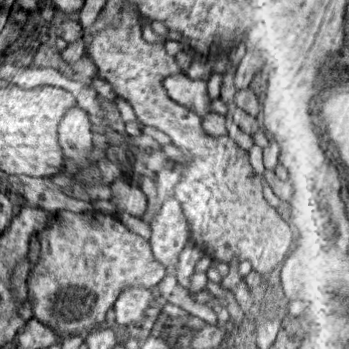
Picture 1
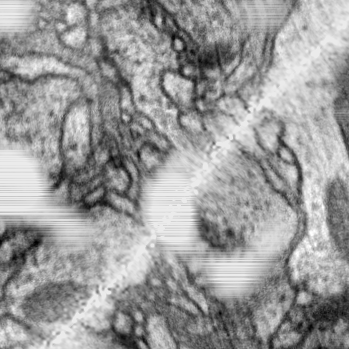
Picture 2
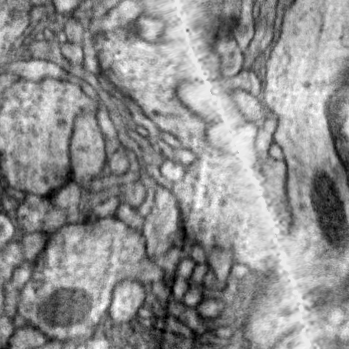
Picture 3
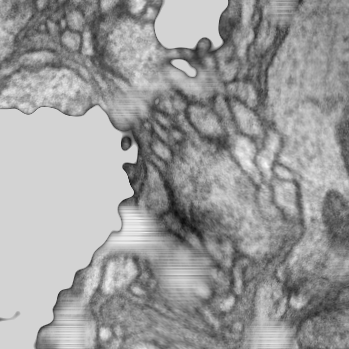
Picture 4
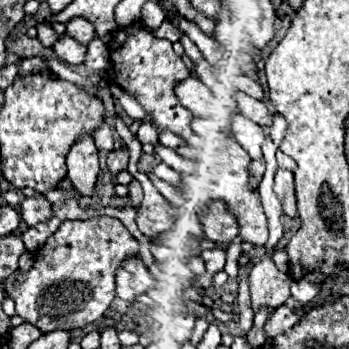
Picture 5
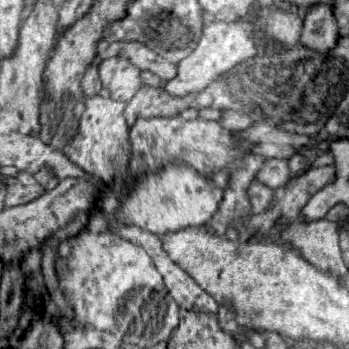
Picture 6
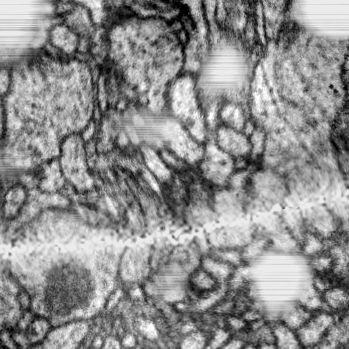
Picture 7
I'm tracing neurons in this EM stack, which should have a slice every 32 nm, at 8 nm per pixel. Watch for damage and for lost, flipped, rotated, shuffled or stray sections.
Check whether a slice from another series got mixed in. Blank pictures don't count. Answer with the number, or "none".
6

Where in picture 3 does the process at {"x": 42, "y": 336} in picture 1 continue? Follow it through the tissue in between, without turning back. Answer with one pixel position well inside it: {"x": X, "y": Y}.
{"x": 25, "y": 341}

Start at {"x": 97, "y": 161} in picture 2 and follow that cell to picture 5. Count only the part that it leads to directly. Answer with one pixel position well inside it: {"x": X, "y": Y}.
{"x": 118, "y": 160}

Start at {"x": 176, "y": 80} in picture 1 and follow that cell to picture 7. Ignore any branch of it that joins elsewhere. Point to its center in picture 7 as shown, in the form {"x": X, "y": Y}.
{"x": 181, "y": 94}

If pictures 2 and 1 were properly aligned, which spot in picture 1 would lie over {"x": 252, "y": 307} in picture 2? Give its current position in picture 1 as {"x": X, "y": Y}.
{"x": 254, "y": 313}

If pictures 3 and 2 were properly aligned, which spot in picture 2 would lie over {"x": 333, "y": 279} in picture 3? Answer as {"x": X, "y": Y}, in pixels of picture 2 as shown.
{"x": 338, "y": 284}

